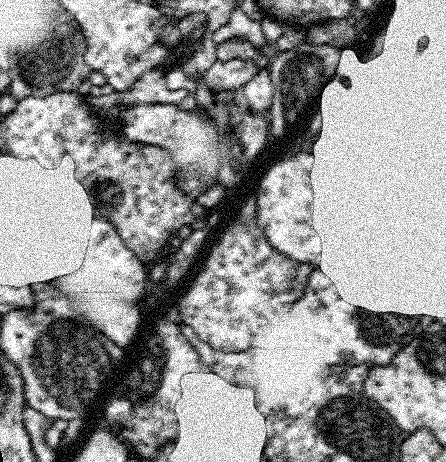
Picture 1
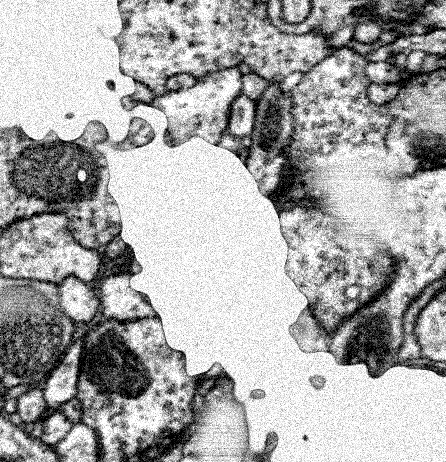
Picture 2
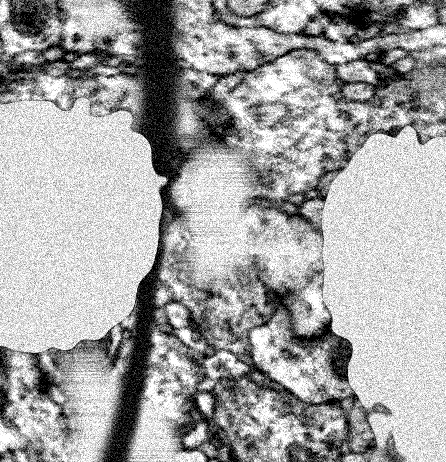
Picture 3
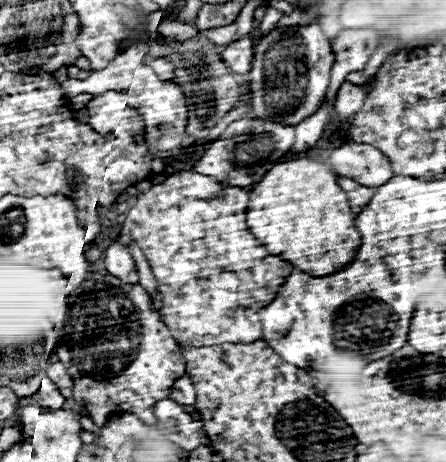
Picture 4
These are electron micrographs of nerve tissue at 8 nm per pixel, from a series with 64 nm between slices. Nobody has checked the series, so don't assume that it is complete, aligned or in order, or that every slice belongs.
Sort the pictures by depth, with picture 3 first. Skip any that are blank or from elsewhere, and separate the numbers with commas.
3, 2, 1, 4

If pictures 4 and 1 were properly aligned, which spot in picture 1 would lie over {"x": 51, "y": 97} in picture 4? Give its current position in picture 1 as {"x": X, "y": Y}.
{"x": 76, "y": 116}

